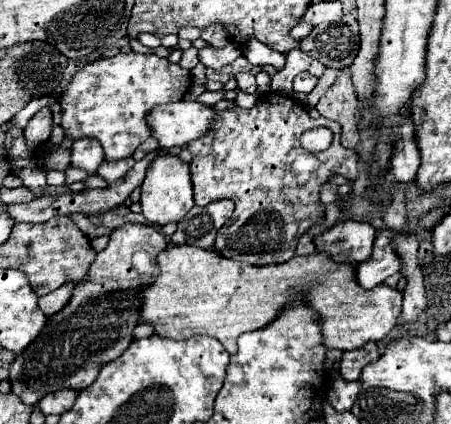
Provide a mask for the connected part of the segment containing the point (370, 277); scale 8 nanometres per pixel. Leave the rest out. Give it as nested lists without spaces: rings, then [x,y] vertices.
[[[387,229],[379,231],[379,235],[373,243],[371,259],[357,265],[355,277],[357,277],[357,283],[361,287],[373,289],[373,287],[381,285],[387,277],[391,277],[393,273],[399,271],[401,261],[391,245],[391,237],[395,237],[391,231],[387,231]]]

